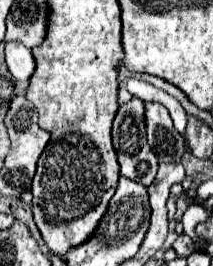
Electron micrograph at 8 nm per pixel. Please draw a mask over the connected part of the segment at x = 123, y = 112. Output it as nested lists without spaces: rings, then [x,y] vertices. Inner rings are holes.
[[[133,97],[125,105],[119,107],[115,119],[113,119],[113,147],[119,157],[121,175],[133,181],[139,181],[141,185],[149,187],[157,173],[157,155],[147,145],[147,125],[145,125],[145,101],[139,97]]]

